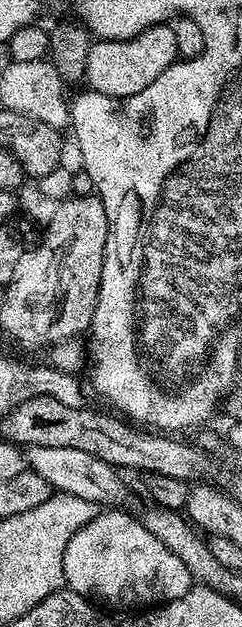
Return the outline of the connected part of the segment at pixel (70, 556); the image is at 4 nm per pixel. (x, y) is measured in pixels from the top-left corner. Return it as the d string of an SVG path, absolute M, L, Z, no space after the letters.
M123 509L100 510L99 515L73 533L65 546L64 581L84 599L108 608L123 607L119 609L139 609L152 601L180 599L193 586L185 561L165 549L138 518L130 519Z

